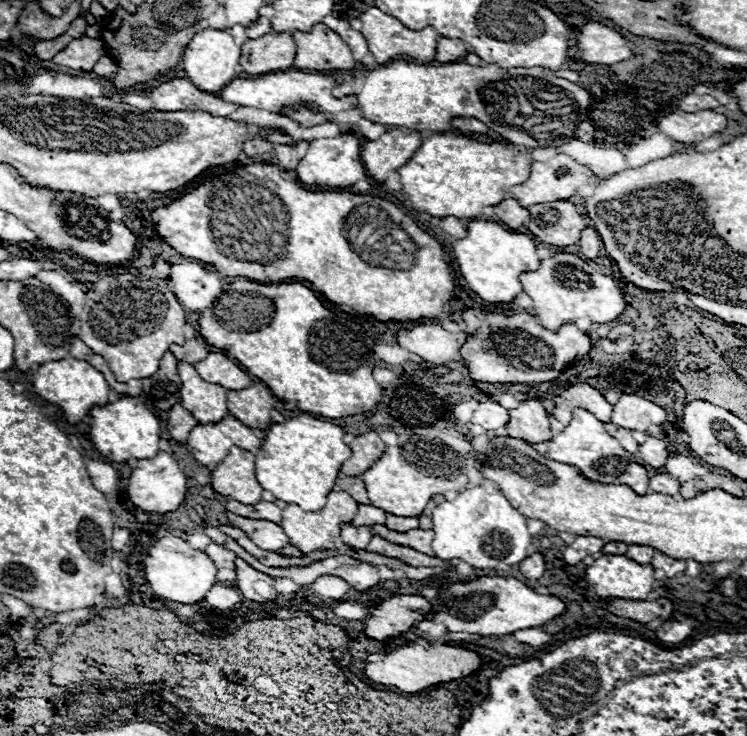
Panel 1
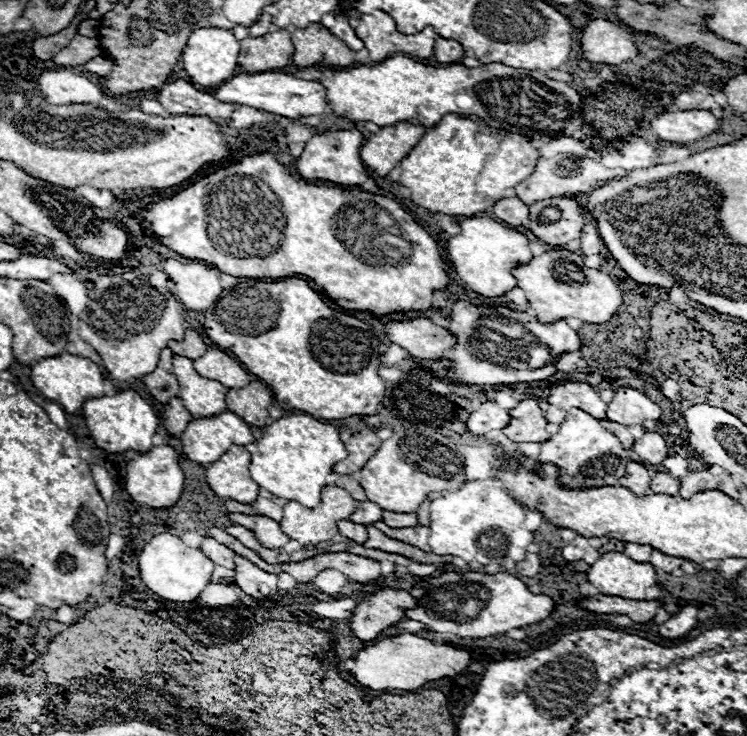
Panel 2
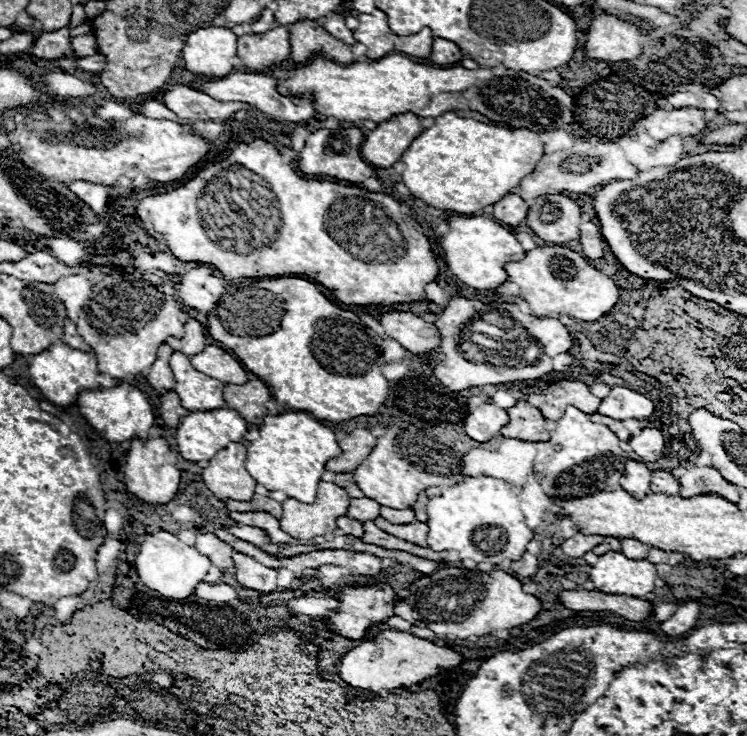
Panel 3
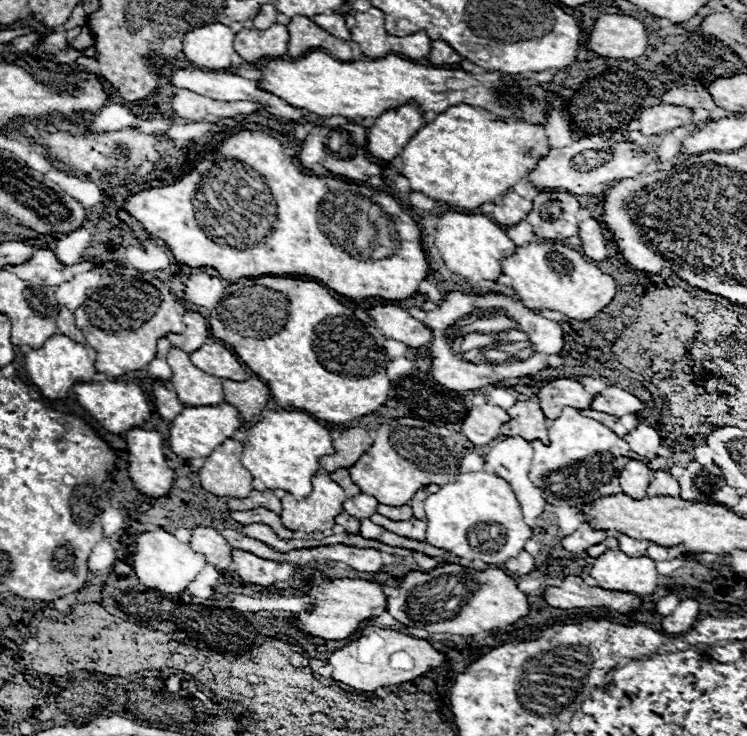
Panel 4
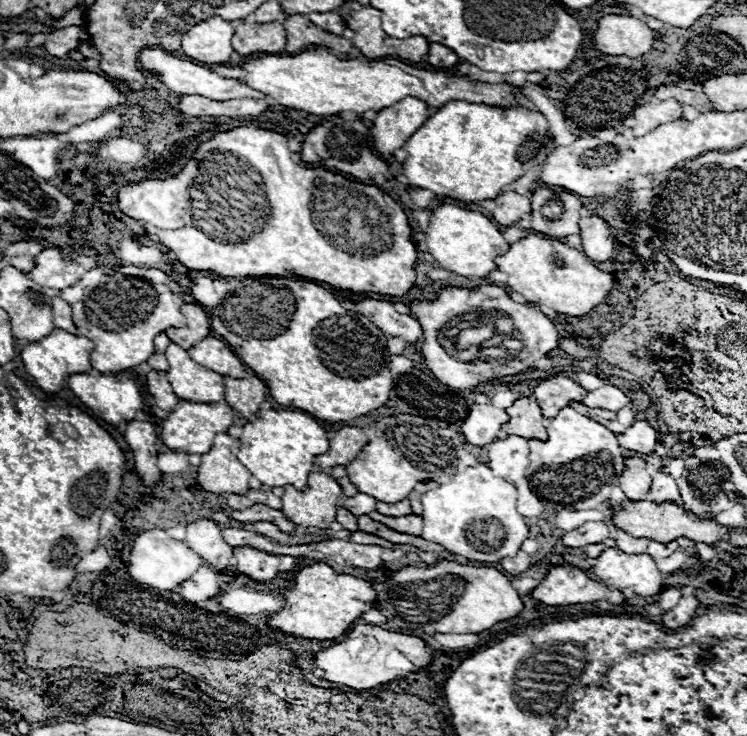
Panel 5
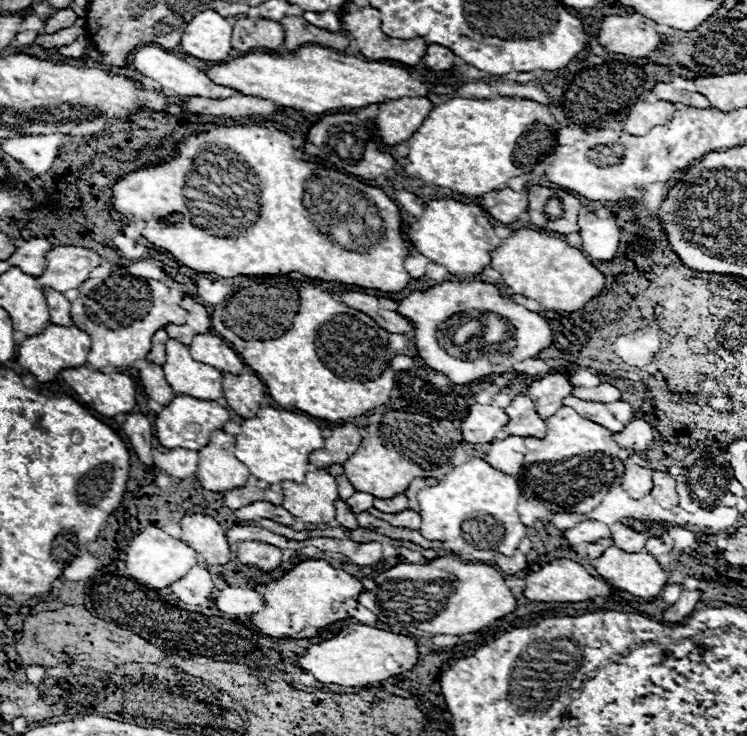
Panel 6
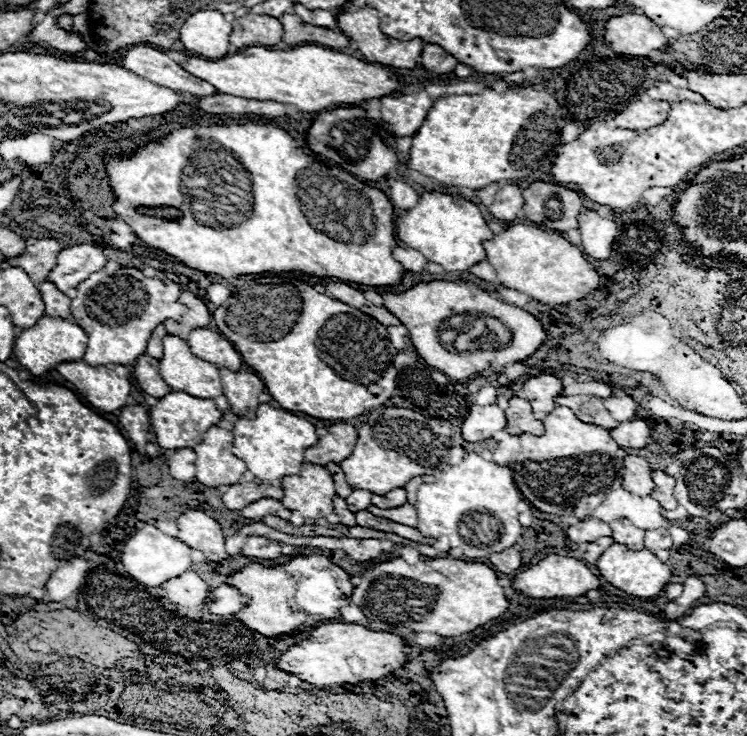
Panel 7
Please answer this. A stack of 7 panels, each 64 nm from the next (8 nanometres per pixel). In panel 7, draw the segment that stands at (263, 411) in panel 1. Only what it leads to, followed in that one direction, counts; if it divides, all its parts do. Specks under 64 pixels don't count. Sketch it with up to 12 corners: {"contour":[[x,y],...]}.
{"contour":[[220,368],[232,412],[252,416],[266,390],[256,374]]}

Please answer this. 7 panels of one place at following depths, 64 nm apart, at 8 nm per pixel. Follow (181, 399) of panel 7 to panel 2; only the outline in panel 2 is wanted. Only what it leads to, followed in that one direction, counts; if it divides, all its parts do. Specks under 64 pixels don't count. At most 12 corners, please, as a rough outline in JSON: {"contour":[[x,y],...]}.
{"contour":[[226,410],[192,418],[182,432],[182,452],[210,464],[230,444],[256,440],[240,416]]}

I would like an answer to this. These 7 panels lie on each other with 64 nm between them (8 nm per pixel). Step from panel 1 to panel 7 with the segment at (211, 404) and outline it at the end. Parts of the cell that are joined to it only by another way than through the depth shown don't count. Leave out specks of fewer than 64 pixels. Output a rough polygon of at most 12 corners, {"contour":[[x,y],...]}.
{"contour":[[172,334],[160,376],[196,398],[222,394],[218,366]]}

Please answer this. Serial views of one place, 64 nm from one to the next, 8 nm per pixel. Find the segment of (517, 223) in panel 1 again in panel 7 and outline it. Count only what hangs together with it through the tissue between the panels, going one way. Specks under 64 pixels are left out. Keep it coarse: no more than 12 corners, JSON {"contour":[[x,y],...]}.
{"contour":[[506,184],[488,212],[498,220],[514,220],[524,206],[522,190]]}

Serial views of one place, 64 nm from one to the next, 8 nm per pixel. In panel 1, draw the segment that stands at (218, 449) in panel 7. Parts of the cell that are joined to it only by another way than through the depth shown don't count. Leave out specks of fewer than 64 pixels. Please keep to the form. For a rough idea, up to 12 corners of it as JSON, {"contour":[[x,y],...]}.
{"contour":[[232,448],[212,488],[242,504],[262,500],[254,456]]}

